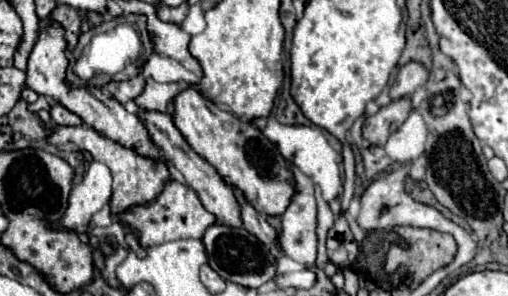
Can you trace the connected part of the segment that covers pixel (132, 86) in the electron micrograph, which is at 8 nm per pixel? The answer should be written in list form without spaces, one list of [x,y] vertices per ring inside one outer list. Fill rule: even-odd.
[[[138,74],[136,78],[124,80],[124,82],[110,82],[106,86],[106,90],[120,102],[126,104],[130,100],[136,100],[142,94],[142,88],[146,86],[146,78],[142,74]]]

